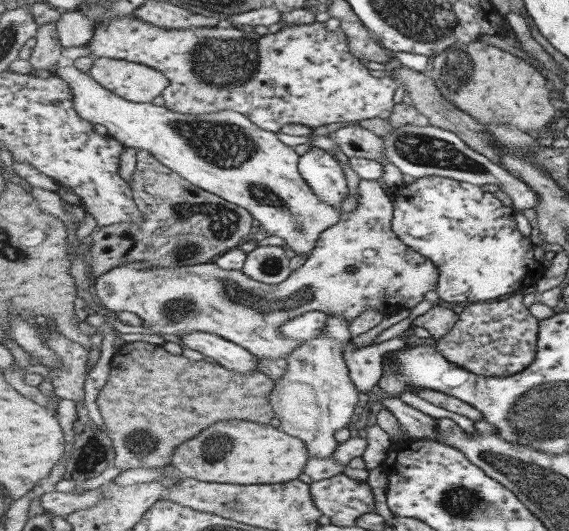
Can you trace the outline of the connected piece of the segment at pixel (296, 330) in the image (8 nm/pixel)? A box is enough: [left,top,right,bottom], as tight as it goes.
[281,310,329,343]

